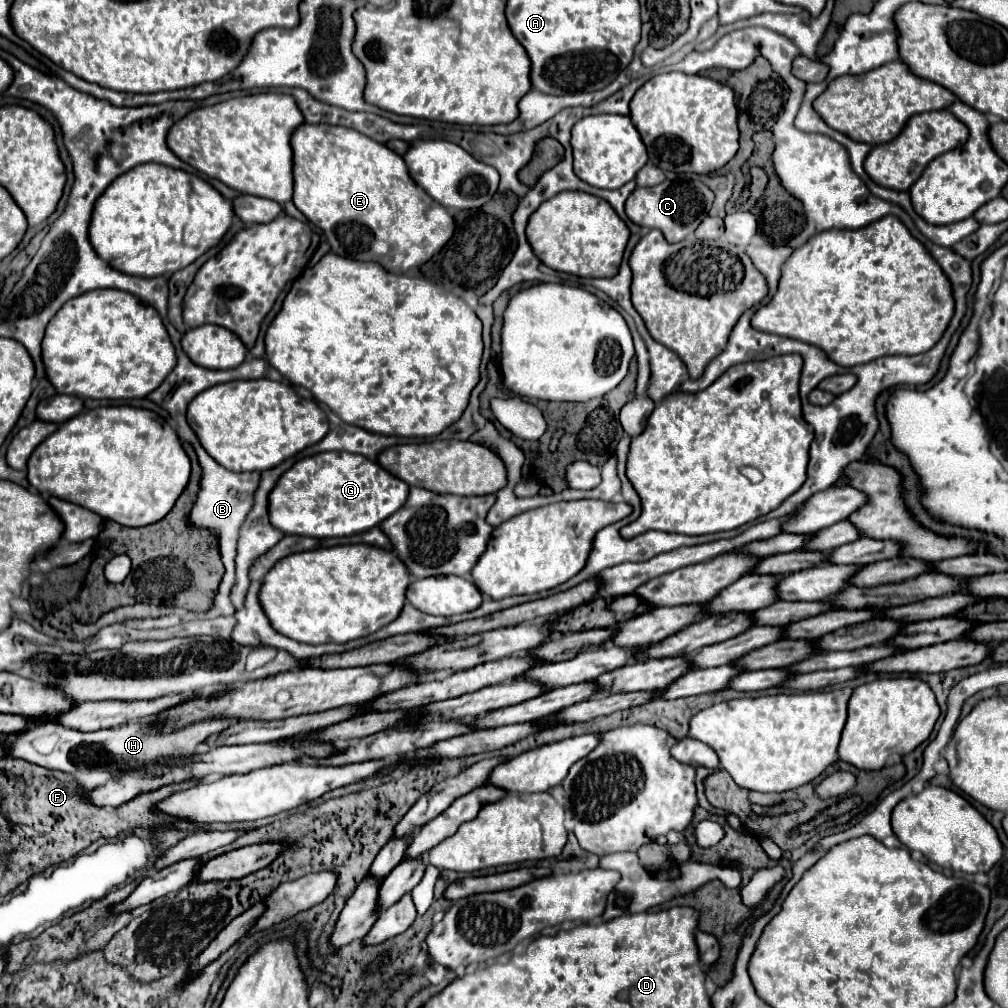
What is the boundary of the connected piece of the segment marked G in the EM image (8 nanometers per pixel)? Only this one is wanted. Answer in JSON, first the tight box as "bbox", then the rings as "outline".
{"bbox":[268,453,408,537],"outline":[[[320,453],[296,461],[282,477],[276,481],[274,489],[268,495],[268,519],[270,523],[286,535],[302,537],[346,537],[354,533],[368,531],[380,521],[398,511],[408,497],[408,485],[388,471],[380,469],[376,461],[368,461],[362,455],[340,453]]]}

